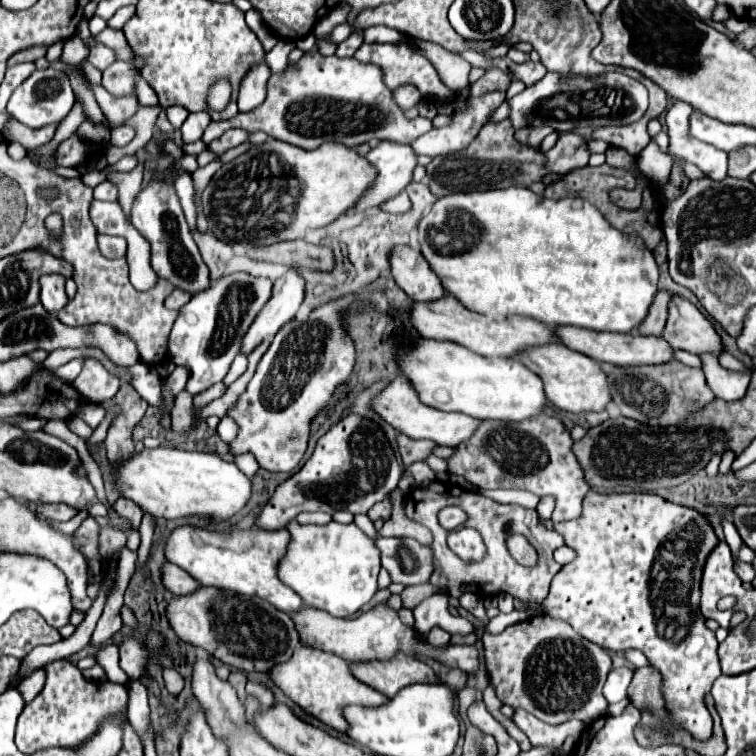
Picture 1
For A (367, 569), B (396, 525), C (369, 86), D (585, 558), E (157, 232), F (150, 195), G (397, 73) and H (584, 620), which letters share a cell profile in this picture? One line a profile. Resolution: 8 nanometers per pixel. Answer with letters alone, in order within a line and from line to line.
A
B
C
D H
E F
G

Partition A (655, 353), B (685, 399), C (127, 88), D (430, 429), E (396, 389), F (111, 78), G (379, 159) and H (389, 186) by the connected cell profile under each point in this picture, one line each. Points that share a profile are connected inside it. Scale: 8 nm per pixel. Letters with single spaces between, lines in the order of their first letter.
A
B
C F
D E
G H

